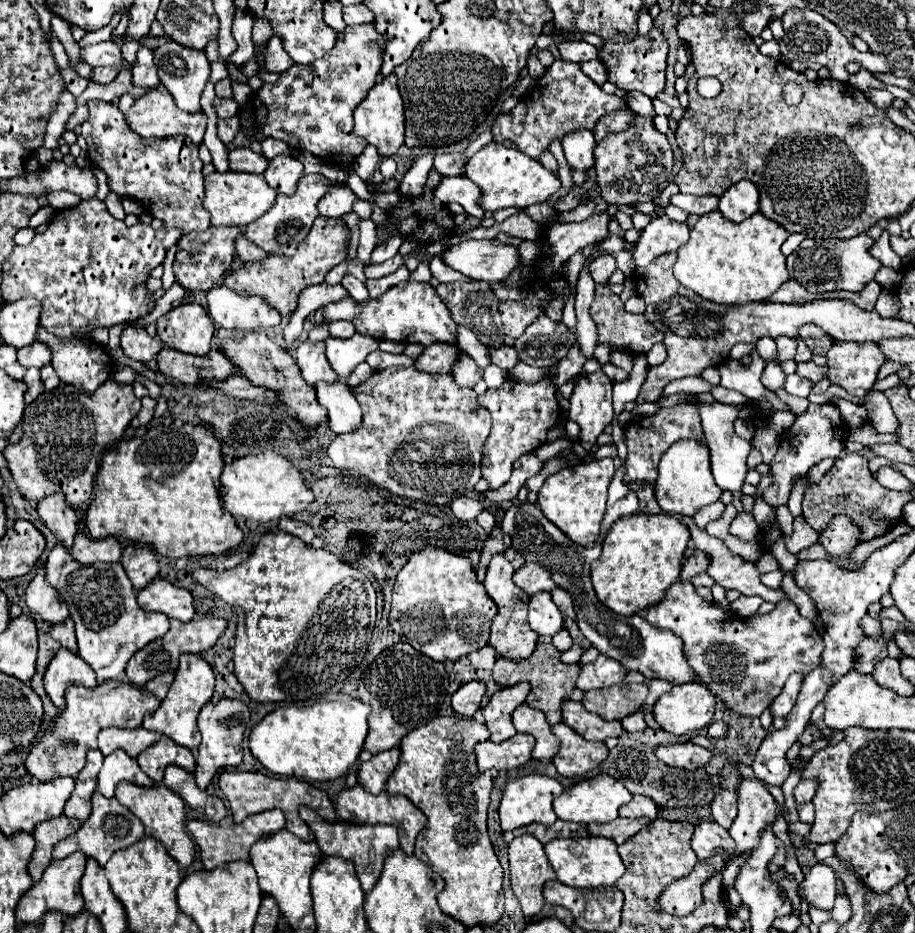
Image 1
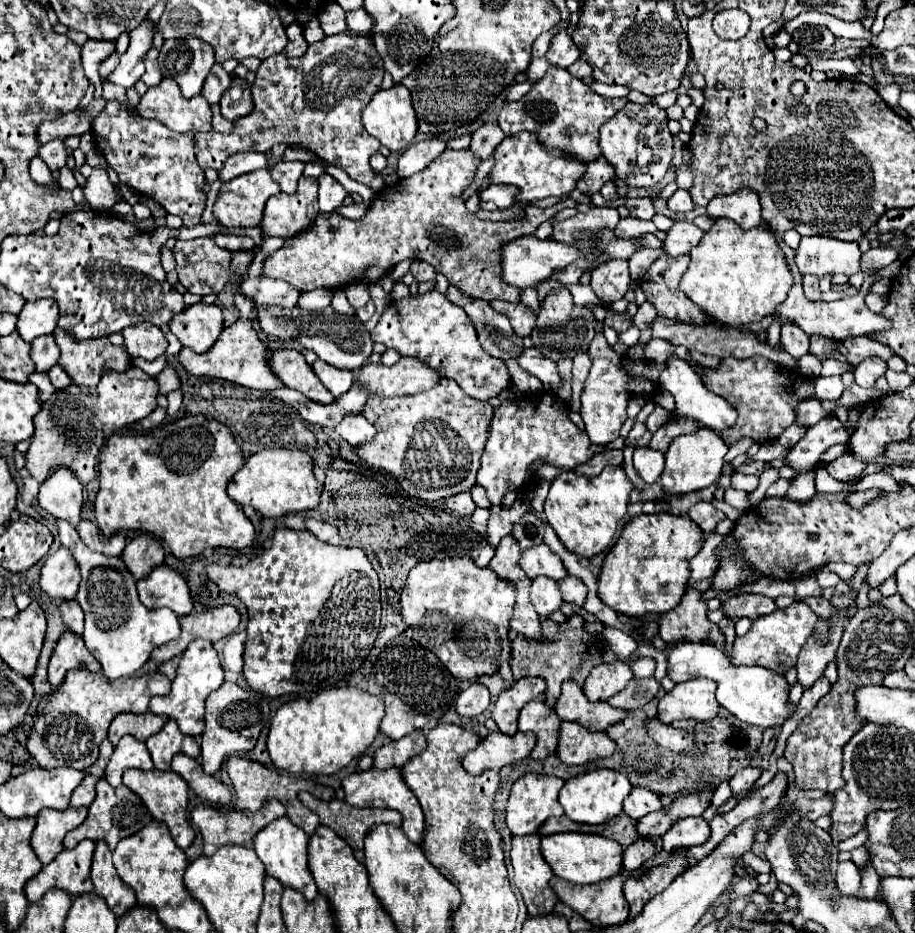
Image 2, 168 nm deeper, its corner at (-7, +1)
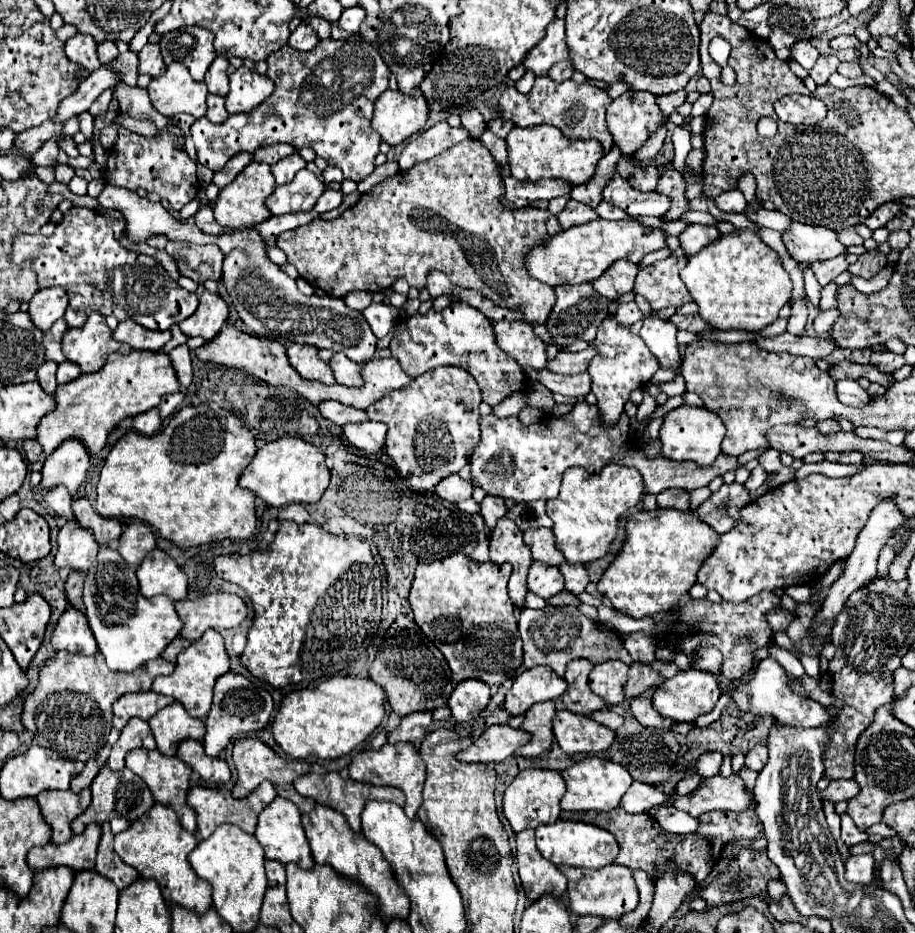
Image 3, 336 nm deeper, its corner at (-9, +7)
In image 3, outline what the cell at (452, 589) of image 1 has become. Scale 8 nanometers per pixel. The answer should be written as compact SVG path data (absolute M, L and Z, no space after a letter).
M462 553L416 567L416 577L410 589L414 621L434 641L434 645L438 645L452 669L456 683L460 683L460 679L478 679L486 685L502 685L502 681L514 679L522 671L522 639L518 637L514 603L506 591L510 573L512 569L506 563L476 563Z

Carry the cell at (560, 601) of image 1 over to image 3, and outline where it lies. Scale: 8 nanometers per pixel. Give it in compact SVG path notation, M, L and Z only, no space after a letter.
M562 563L560 565L560 573L564 575L564 583L566 583L566 591L578 595L586 589L588 585L588 571L584 565L570 565L570 563Z

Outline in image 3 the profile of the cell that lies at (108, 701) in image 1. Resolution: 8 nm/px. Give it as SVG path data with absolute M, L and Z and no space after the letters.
M60 651L44 661L44 667L38 673L38 685L24 701L22 725L34 733L34 743L40 747L54 749L64 759L88 761L90 757L96 757L108 741L112 729L112 703L124 693L148 691L158 675L170 675L172 671L174 663L162 657L124 673L108 669L100 651L90 657Z

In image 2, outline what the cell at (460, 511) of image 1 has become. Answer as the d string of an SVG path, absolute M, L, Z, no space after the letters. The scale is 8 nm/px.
M470 493L452 495L452 497L448 497L444 503L446 503L446 507L448 507L450 511L456 511L456 513L460 513L460 515L472 515L474 509L476 509L476 503L472 501Z

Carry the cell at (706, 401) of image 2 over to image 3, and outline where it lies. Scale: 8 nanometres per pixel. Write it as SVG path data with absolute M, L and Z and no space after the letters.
M644 319L640 337L648 349L656 351L656 359L664 369L674 369L680 373L680 355L676 343L676 327L662 319Z

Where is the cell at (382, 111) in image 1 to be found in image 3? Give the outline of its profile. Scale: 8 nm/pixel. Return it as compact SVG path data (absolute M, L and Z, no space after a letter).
M388 89L376 101L372 129L388 145L398 145L424 127L428 113L426 97L420 91L414 97L406 97L402 91Z

